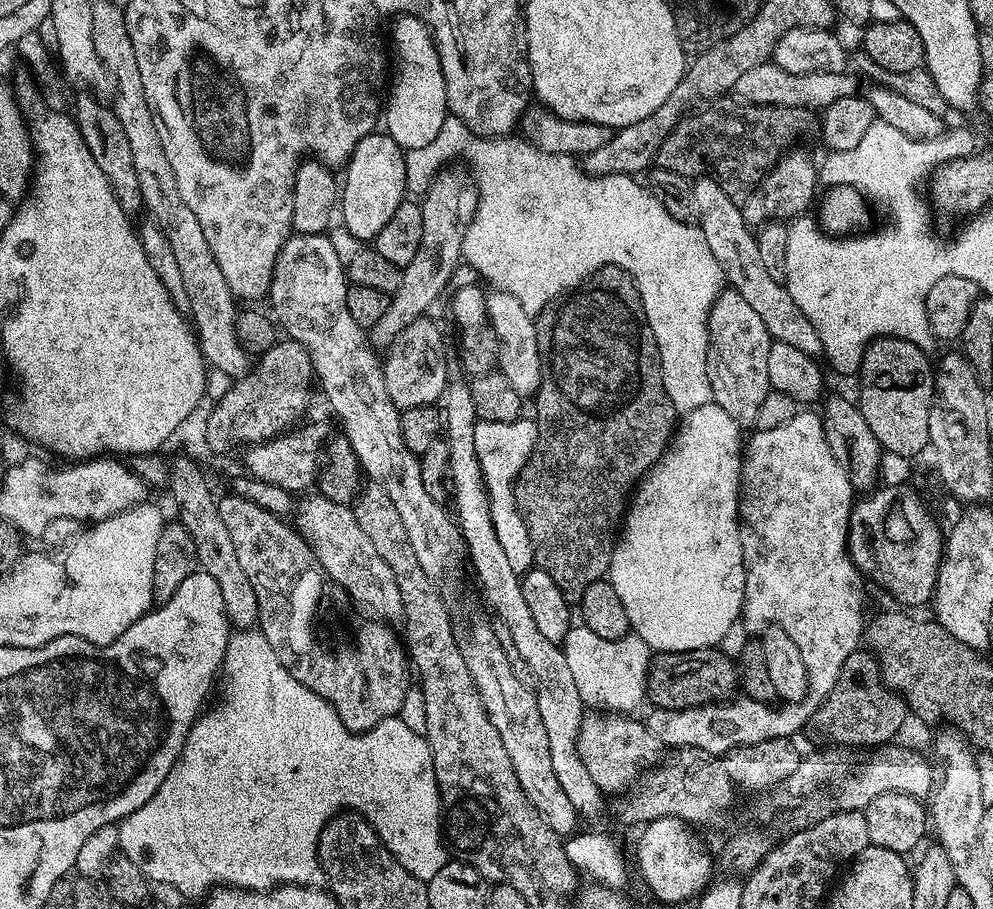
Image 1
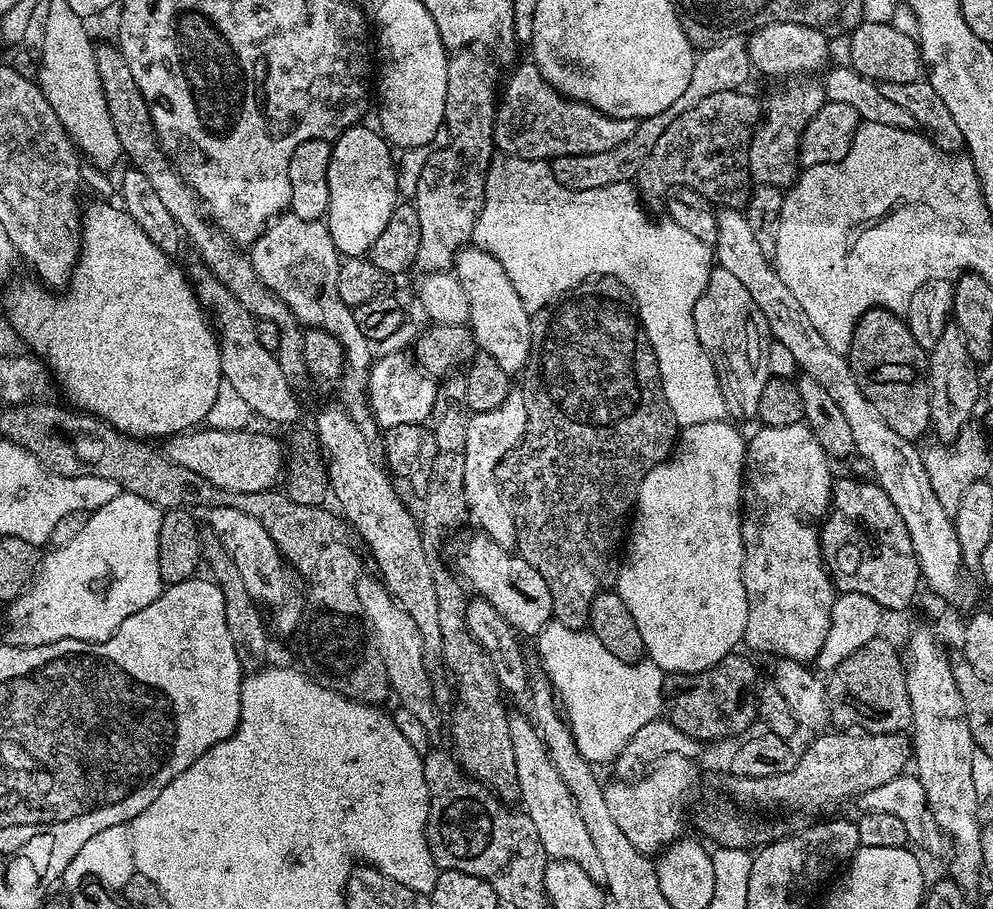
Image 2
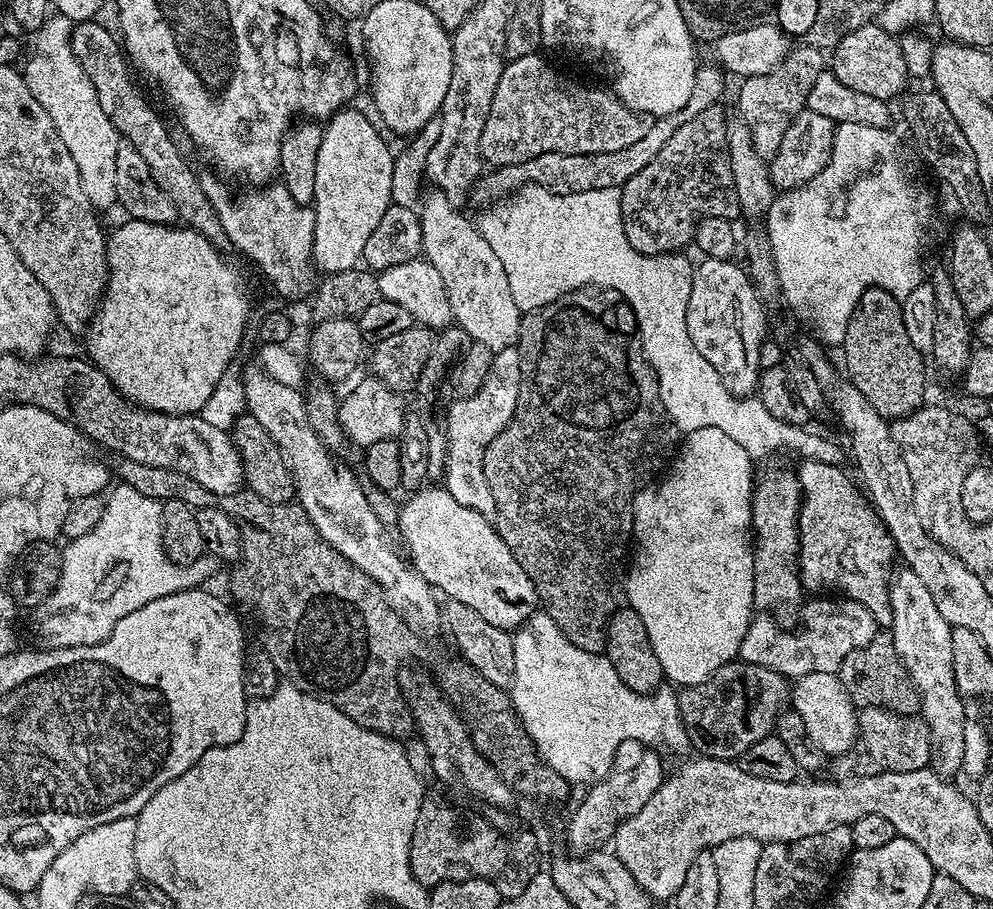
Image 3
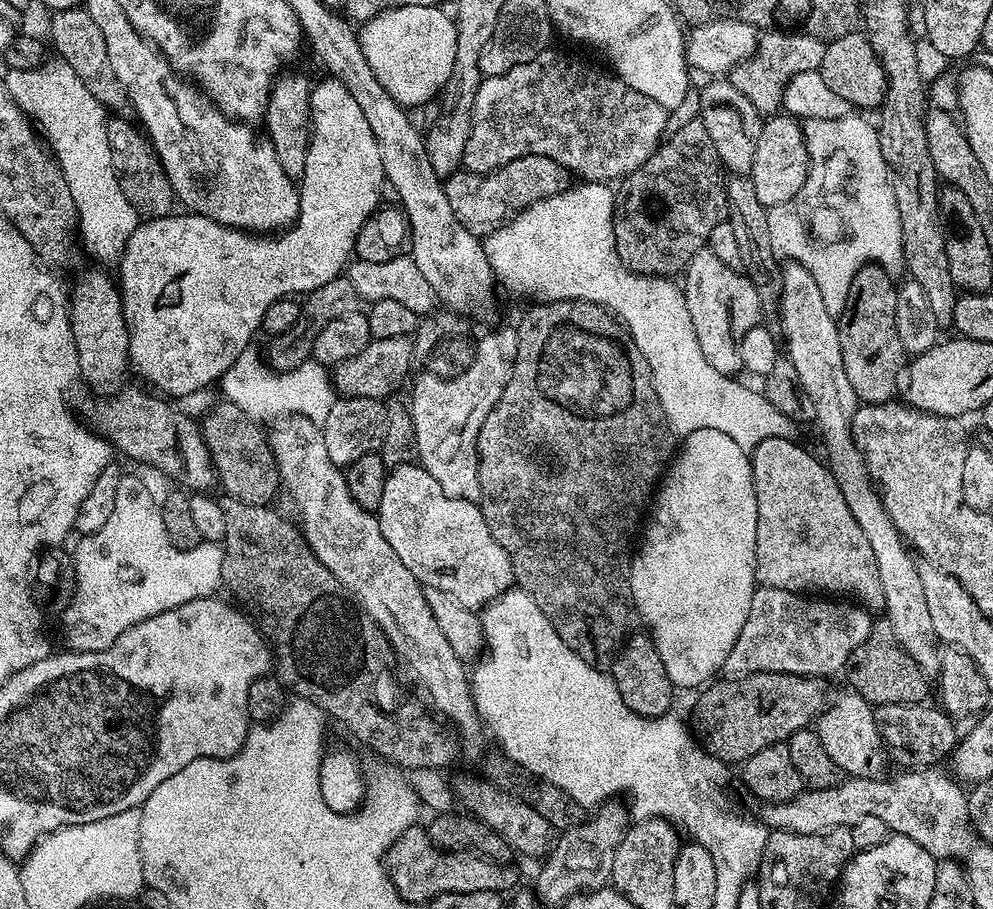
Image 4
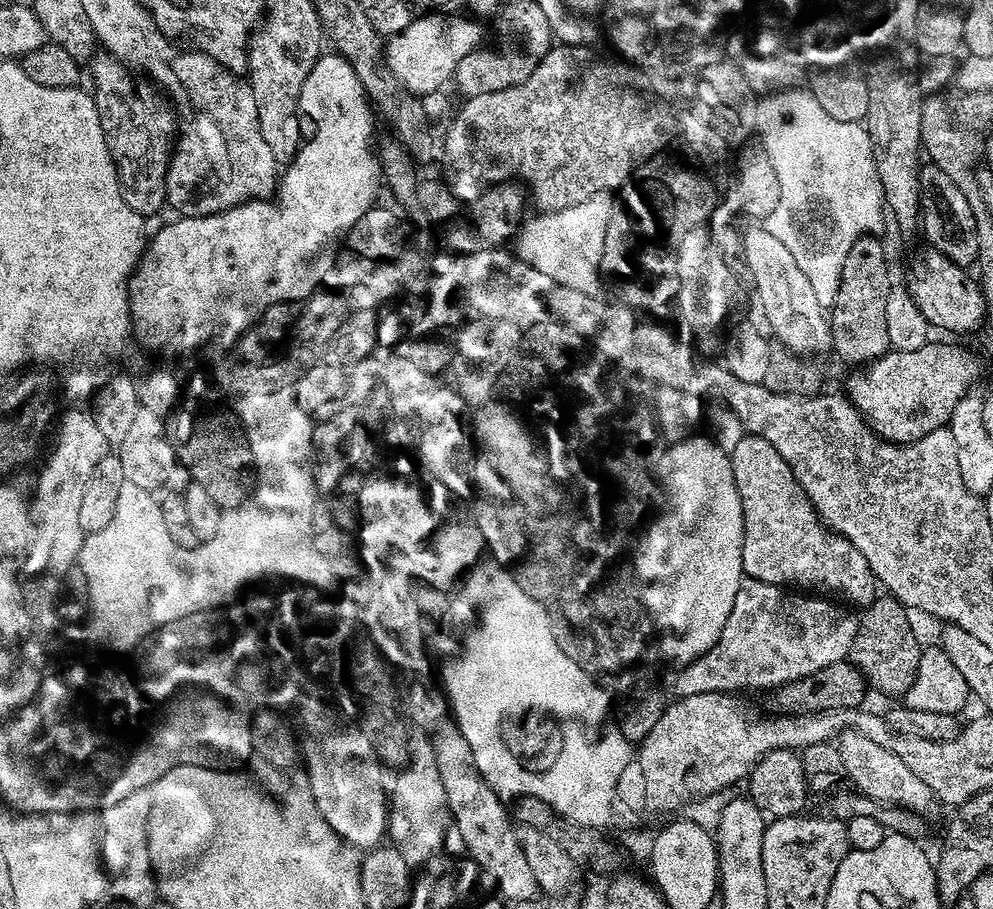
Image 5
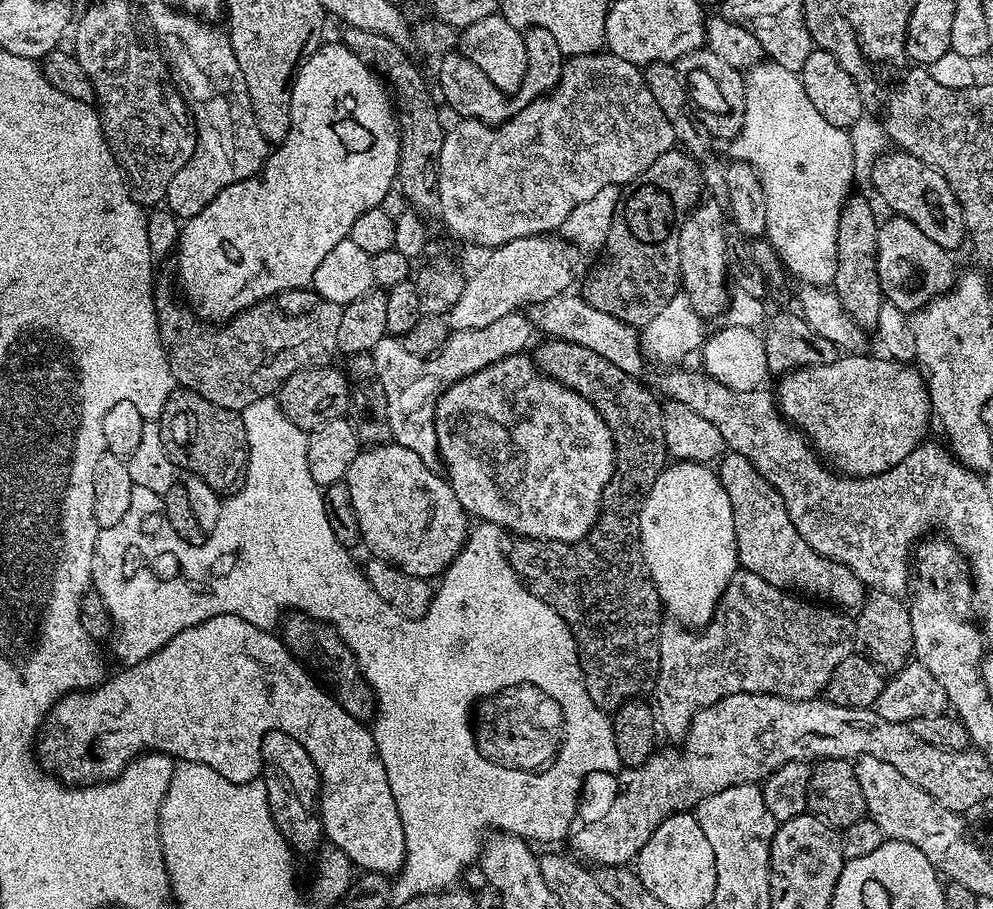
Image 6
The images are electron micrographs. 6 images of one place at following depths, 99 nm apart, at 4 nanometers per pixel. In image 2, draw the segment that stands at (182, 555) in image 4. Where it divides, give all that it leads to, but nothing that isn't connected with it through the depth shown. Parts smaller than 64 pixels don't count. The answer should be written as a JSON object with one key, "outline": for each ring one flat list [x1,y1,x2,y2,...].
{"outline":[[120,491,114,498,110,498,110,502,106,502,106,506,102,506,97,512,88,516,86,526,82,526,82,530,72,541,53,547,51,549,53,552,45,551,43,553,40,566,28,587,17,600,13,600,7,605,8,625,4,628,3,639,7,643,13,644,15,648,33,648,34,646,46,646,50,642,62,642,63,640,85,640,91,644,101,644,103,640,111,638,120,629,122,622,126,622,126,618,130,618,130,614,138,614,138,610,150,606,150,602,157,600,166,587,158,570,158,534,160,533,161,515,161,509,155,508,150,502,146,502,146,498,138,498,138,494]]}

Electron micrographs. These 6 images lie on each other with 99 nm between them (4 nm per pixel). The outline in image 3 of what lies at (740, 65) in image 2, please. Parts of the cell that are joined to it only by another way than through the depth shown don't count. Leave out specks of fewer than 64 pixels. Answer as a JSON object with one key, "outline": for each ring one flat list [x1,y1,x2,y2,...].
{"outline":[[697,67,694,78,694,90,690,90,690,99,686,106,669,116,657,116,652,121,650,130,646,130,646,138,634,142,634,146,626,146,626,150,614,150,610,154,538,154,538,158,530,158,521,164,511,164,501,168,492,168,485,171,480,179,472,185,470,193,480,206,488,206,501,198,508,198,515,193,516,189,524,184,541,184,546,190,550,190,559,196,566,194,582,194,586,190,606,190,607,188,623,188,638,170,642,170,658,155,658,150,666,146,670,134,678,130,685,122,690,122,702,110,719,105,720,95,724,92,725,73,719,67,704,68]]}

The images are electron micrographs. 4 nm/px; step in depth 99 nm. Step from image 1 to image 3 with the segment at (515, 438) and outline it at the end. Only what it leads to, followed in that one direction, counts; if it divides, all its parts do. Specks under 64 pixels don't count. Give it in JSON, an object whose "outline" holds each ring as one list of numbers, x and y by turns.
{"outline":[[513,346,501,348,493,355,490,374,486,374,486,382,472,396,453,399,448,408,448,456,445,458,443,487,454,498,454,502,462,502,462,506,470,506,478,514,489,518,495,517,494,494,490,494,490,486,484,473,484,449,510,422,518,402,520,389,520,349]]}

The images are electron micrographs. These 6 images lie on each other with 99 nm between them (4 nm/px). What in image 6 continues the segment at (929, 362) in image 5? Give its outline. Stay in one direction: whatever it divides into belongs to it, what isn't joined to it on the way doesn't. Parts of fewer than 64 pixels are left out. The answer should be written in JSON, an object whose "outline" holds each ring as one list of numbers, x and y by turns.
{"outline":[[840,354,822,366,785,372,779,377,780,385,774,388,781,417,799,429,825,461,832,460,831,467,837,473,853,478,882,474,898,466,902,458,925,443,928,419,934,416,928,385,911,363,870,355]]}

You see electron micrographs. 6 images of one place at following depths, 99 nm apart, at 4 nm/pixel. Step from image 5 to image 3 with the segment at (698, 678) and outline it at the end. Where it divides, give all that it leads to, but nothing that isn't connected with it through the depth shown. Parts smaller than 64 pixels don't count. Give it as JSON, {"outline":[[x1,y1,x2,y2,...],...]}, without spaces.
{"outline":[[812,598,812,601,806,604,802,608,804,625,797,632,780,628,781,621,775,615,753,615,746,630,746,638,742,638,739,659,745,664,766,666,786,678,815,672,839,673,850,650,858,650,876,637,878,625,874,614,870,614,870,610,866,610,866,606,858,602,847,598]]}

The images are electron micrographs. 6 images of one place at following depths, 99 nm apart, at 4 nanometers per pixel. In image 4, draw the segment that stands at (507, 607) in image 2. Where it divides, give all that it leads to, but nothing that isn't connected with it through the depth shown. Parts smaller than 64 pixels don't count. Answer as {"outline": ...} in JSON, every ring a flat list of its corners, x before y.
{"outline":[[419,463,402,464,391,469,388,481,382,490,382,502,378,509,378,519,382,538,390,542,394,554,414,574,424,588,446,590,446,594,454,594,462,606,473,610,480,610,489,602,496,599,505,590,511,589,514,584,510,558,502,546,490,534,490,526,486,526,486,518,480,513,479,503,447,496,438,486,436,479]]}

